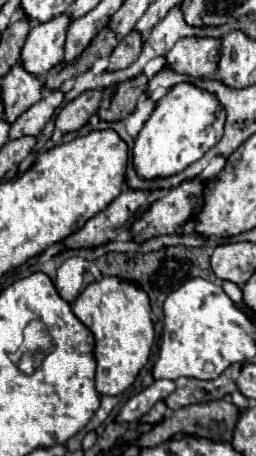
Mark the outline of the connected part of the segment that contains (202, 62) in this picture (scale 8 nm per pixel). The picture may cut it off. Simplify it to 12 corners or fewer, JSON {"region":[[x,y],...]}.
{"region":[[181,38],[169,68],[207,78],[217,72],[221,38]]}

